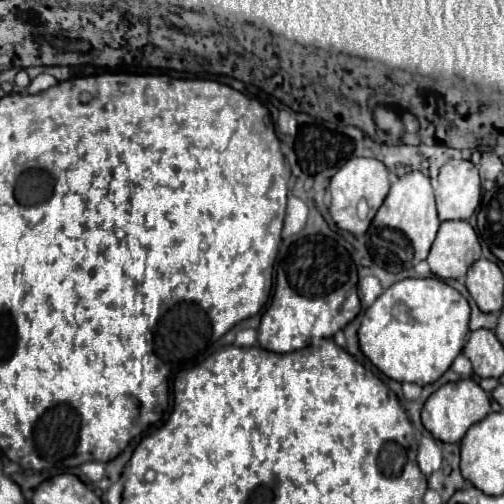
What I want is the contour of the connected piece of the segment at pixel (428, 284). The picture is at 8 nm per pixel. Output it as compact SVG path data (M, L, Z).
M404 278L392 284L364 312L358 330L360 350L388 378L426 386L436 382L462 352L468 336L466 298L438 278Z

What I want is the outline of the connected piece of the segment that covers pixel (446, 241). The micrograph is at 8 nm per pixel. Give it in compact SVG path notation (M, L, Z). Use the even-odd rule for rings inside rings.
M442 222L432 244L428 264L438 278L466 276L468 268L480 260L480 242L468 222Z

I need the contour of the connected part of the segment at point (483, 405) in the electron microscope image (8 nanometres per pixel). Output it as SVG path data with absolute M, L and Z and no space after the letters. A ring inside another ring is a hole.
M458 380L458 382L444 384L426 400L422 410L422 424L436 440L460 442L468 432L468 428L480 422L486 414L490 414L488 394L474 380Z

